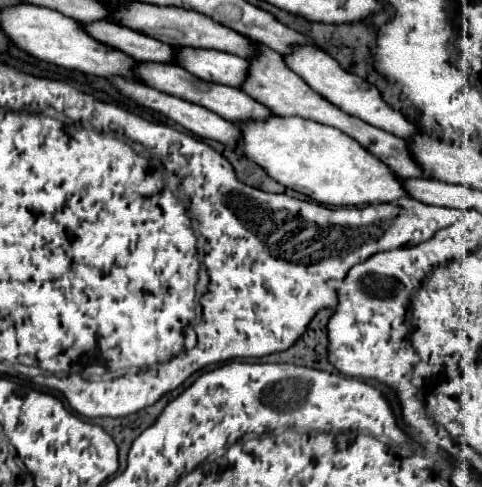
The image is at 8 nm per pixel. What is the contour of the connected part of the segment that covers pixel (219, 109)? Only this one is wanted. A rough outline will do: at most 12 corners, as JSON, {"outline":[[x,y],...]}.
{"outline":[[136,62],[136,78],[202,104],[224,120],[272,112],[240,88],[204,82],[184,68]]}

